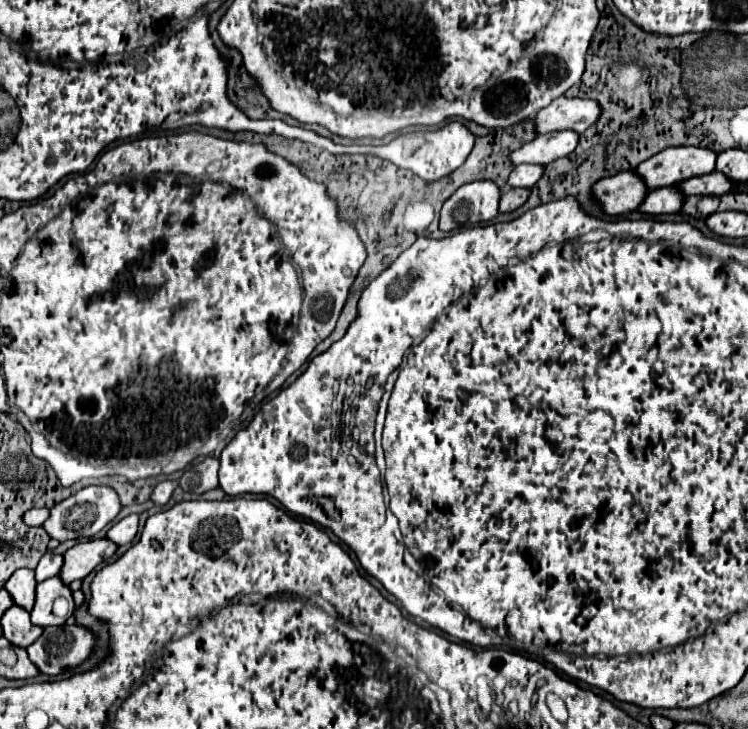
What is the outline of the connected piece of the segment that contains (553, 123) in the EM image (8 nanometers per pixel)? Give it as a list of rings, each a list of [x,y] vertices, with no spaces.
[[[558,97],[548,107],[540,109],[536,115],[536,131],[538,135],[558,131],[558,129],[572,129],[576,133],[584,133],[592,123],[600,119],[600,105],[594,99],[580,99],[580,97]]]

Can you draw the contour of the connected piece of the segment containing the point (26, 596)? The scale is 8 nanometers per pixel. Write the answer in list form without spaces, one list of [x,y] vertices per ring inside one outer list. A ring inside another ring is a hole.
[[[32,569],[14,571],[4,587],[12,595],[16,605],[24,607],[26,611],[32,611],[32,607],[34,607],[34,593],[36,593],[36,579],[34,579],[34,571]]]

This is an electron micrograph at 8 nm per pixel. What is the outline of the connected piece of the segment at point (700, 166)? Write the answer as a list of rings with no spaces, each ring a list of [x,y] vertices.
[[[670,147],[636,167],[648,189],[678,185],[690,177],[708,175],[716,169],[716,153],[704,147]]]

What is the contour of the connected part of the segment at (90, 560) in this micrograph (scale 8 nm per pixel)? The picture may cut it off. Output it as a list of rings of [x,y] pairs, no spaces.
[[[106,537],[102,539],[90,539],[76,543],[64,553],[64,567],[60,571],[60,579],[70,585],[76,579],[84,579],[90,575],[102,561],[110,559],[116,553],[118,545],[108,541]]]

